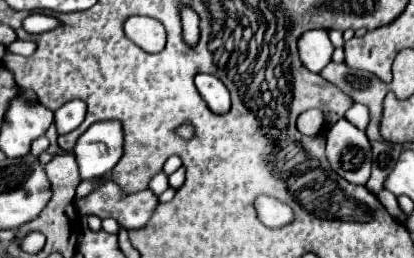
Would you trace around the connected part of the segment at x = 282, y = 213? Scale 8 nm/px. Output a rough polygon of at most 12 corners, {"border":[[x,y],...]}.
{"border":[[257,197],[261,223],[285,225],[293,219],[289,205],[273,197]]}

